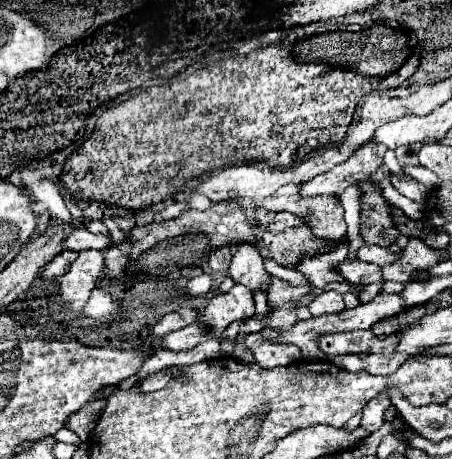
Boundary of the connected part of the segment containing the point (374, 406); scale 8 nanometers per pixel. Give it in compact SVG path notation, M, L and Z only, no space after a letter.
M379 395L375 399L371 399L365 409L363 409L363 419L361 419L361 427L365 427L367 431L377 431L383 425L383 411L391 405L391 399L387 395Z

